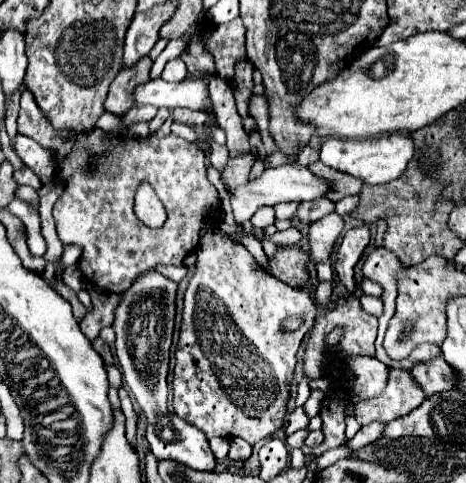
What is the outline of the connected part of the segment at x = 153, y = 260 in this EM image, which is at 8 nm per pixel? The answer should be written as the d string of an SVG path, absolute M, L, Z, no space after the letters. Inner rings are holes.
M31 91L21 93L21 111L17 125L21 135L27 135L33 141L37 141L57 161L55 179L65 185L61 199L57 199L53 207L57 233L63 243L75 243L83 249L83 255L79 259L79 269L83 277L97 289L119 293L125 291L125 287L129 287L133 275L139 275L145 269L157 265L181 265L185 257L197 249L201 231L209 225L219 227L221 223L221 215L223 215L221 195L215 189L215 185L207 179L205 153L177 135L167 135L163 139L153 139L153 137L127 139L127 137L107 137L103 129L93 129L89 133L57 131L47 119L47 115L41 111L41 107L37 105ZM141 181L149 181L149 185L155 189L157 197L167 209L167 221L157 229L151 229L145 223L141 223L133 211L137 183Z

